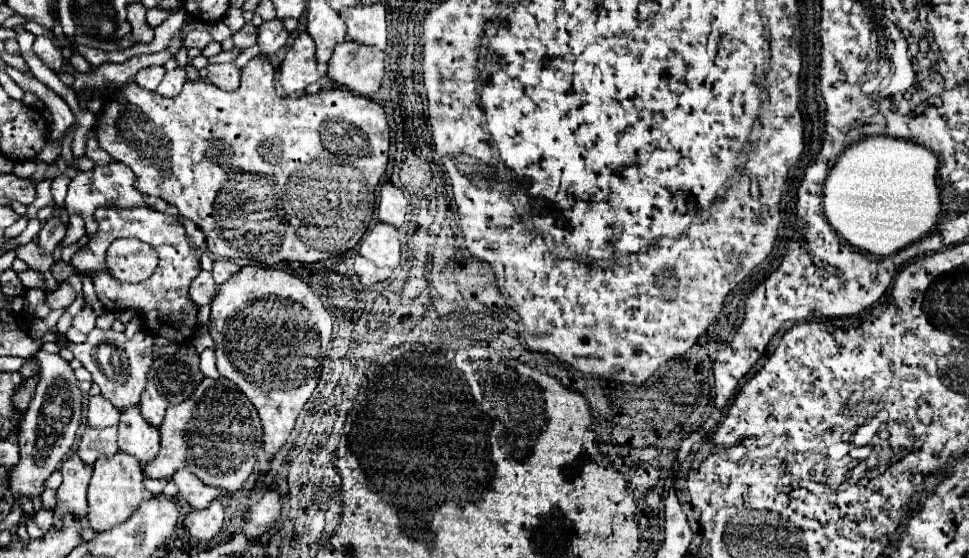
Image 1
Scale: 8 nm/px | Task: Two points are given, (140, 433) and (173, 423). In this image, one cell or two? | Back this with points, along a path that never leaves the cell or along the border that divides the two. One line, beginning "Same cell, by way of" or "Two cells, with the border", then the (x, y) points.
Two cells, with the border (143, 468), (145, 466), (148, 466), (148, 463), (154, 461), (156, 455), (158, 455), (159, 453), (159, 428)

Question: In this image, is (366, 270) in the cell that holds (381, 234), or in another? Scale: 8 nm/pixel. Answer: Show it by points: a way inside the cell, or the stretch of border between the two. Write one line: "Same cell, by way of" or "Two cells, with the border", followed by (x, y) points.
Two cells, with the border (357, 252), (362, 257), (365, 257), (366, 259), (373, 261), (378, 267), (389, 268)

